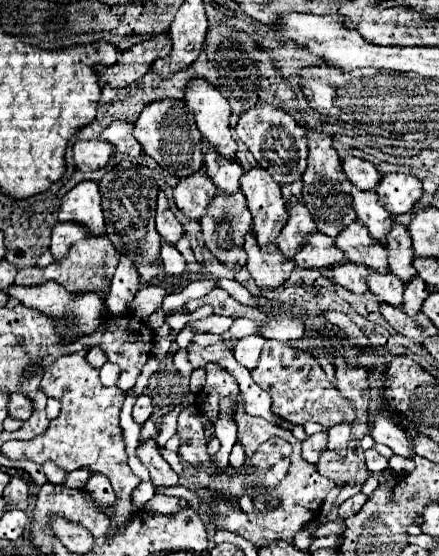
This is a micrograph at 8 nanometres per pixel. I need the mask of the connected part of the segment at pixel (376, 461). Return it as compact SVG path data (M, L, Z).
M374 448L366 450L364 456L366 456L366 466L368 466L368 470L372 470L372 472L380 472L380 470L386 468L386 462L388 462L388 460L386 460L382 454L378 454Z

